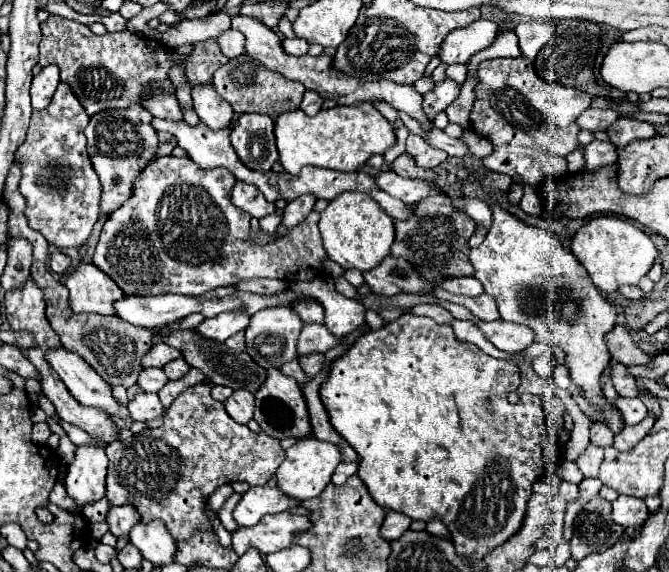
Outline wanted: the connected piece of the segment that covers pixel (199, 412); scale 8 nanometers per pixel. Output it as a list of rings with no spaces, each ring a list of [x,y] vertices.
[[[200,382],[188,390],[184,390],[172,406],[164,414],[164,424],[160,428],[146,428],[140,434],[134,434],[126,442],[112,442],[106,446],[108,456],[108,478],[106,478],[106,498],[112,506],[134,506],[142,520],[148,524],[152,520],[162,520],[166,530],[174,540],[188,540],[196,532],[214,534],[212,520],[206,514],[210,494],[234,482],[250,482],[252,486],[266,484],[276,476],[280,464],[286,460],[284,448],[280,442],[268,434],[254,434],[248,426],[234,422],[224,404],[212,398],[212,384]]]

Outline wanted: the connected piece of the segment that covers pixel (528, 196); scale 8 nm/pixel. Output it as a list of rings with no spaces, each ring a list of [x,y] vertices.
[[[525,185],[525,191],[520,201],[520,207],[524,212],[532,216],[539,216],[543,213],[540,192],[538,192],[538,189],[535,191],[535,186]]]

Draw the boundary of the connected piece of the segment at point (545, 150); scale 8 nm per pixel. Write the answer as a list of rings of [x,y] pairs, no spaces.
[[[496,58],[486,60],[478,66],[478,86],[476,86],[476,102],[470,114],[472,130],[484,138],[488,138],[494,144],[494,152],[486,156],[482,162],[486,168],[492,168],[494,172],[508,174],[508,176],[520,176],[524,184],[538,184],[538,168],[544,168],[548,160],[554,156],[568,156],[576,148],[580,148],[578,132],[580,126],[576,124],[576,118],[590,108],[592,98],[578,90],[568,88],[562,84],[548,84],[544,82],[536,72],[528,58]]]

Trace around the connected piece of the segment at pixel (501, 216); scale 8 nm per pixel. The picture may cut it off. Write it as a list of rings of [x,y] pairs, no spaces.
[[[490,202],[490,210],[492,210],[492,224],[488,236],[478,248],[470,250],[470,262],[476,268],[474,276],[482,282],[484,292],[496,300],[500,316],[504,320],[532,328],[538,342],[544,342],[548,346],[558,346],[566,354],[564,366],[568,368],[570,378],[574,380],[574,384],[582,388],[582,394],[590,400],[590,404],[604,412],[608,426],[616,434],[624,426],[622,416],[614,404],[606,402],[604,392],[600,388],[600,374],[610,364],[606,334],[616,324],[614,306],[606,298],[602,298],[602,294],[594,288],[592,280],[588,278],[588,272],[584,272],[584,266],[580,266],[576,256],[572,256],[572,252],[556,236],[548,234],[544,228],[536,228],[518,220],[498,202]]]

